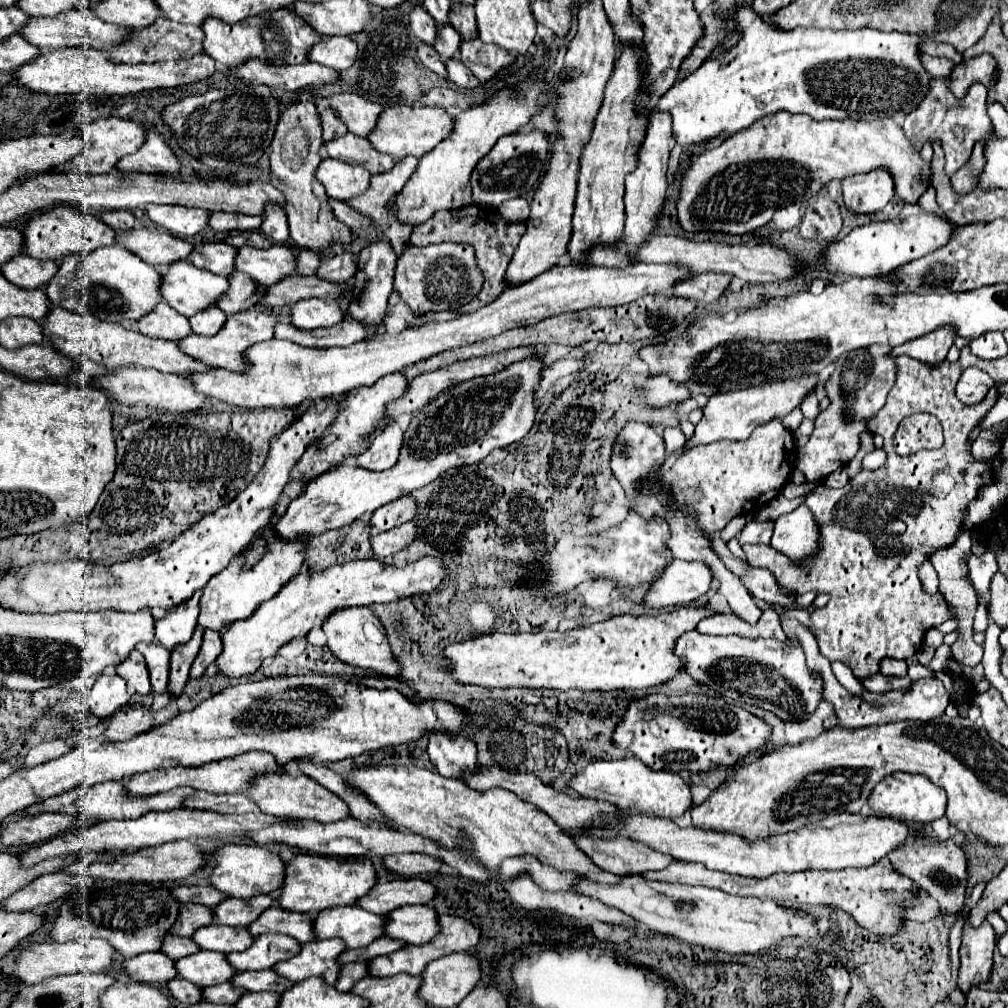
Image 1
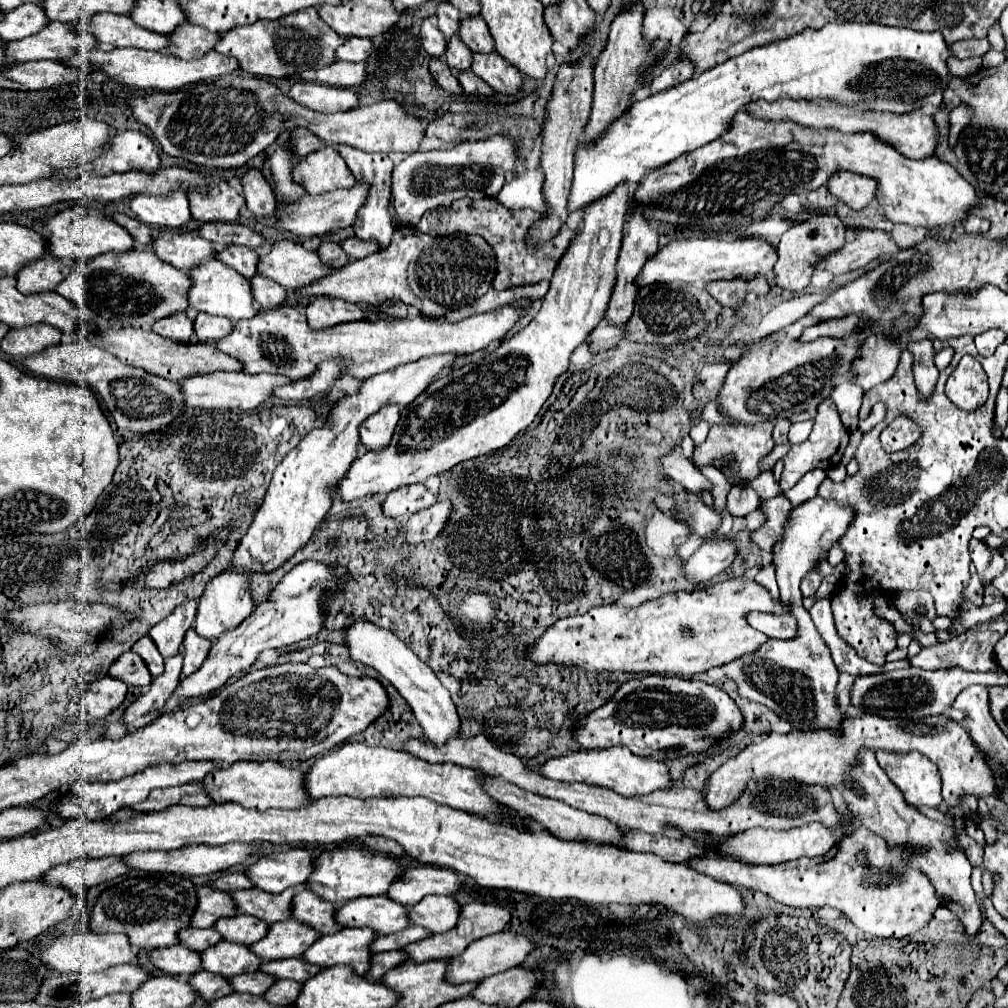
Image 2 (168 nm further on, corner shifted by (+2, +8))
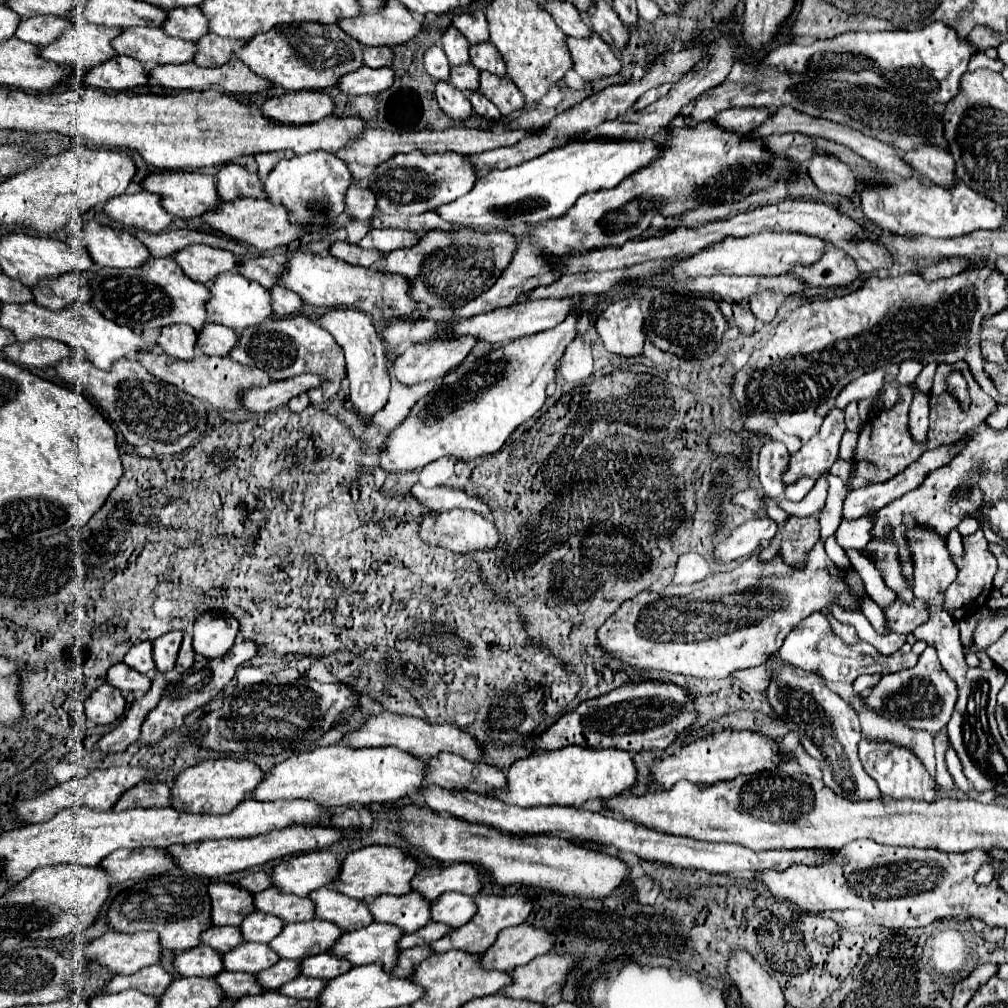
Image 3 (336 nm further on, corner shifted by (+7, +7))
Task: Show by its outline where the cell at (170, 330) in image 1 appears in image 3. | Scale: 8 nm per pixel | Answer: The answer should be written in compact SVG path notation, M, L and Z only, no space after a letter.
M167 326L161 330L161 336L157 338L157 344L173 358L179 360L191 360L195 358L195 342L197 332L191 330L191 326Z

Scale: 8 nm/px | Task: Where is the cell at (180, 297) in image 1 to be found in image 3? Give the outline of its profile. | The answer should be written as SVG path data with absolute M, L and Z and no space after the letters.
M233 272L221 274L215 280L215 284L211 288L211 294L213 294L213 298L207 302L207 316L209 316L209 320L215 322L215 324L223 324L227 328L237 330L237 334L243 332L245 328L257 326L259 322L263 322L263 320L273 316L269 290L265 290L257 282L251 282L251 280L243 278L241 274L233 274Z

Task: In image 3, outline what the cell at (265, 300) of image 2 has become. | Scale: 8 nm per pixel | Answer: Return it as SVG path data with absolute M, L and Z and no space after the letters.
M275 286L269 292L271 292L271 298L273 298L275 318L297 314L303 306L303 300L299 298L299 294L295 294L293 290L285 290L285 286Z

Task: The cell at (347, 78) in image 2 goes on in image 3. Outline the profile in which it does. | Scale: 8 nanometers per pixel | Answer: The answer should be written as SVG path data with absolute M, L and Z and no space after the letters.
M359 68L355 72L345 74L339 80L339 88L347 94L379 94L391 88L395 80L393 68Z

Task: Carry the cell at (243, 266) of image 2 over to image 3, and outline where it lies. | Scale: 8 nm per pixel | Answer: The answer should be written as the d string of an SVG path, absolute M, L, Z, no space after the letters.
M261 256L255 260L247 260L241 262L243 266L239 266L239 272L247 278L247 280L255 280L259 284L263 284L267 290L271 286L279 284L279 274L283 274L283 264L275 262L273 258Z

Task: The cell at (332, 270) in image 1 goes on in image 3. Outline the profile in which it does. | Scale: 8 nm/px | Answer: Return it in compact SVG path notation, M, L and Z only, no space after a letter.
M371 230L361 242L361 248L375 248L383 254L389 254L391 250L415 246L419 242L421 234L419 232L409 232L409 230Z

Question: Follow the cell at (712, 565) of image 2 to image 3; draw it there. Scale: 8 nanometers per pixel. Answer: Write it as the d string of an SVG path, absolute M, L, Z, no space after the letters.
M757 518L731 530L729 536L715 542L715 558L721 562L731 562L741 556L751 556L763 540L773 540L779 532L779 524L771 518Z

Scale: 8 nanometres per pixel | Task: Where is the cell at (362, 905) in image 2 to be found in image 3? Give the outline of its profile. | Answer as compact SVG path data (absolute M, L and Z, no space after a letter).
M415 892L407 896L383 894L369 904L369 910L377 922L395 924L405 930L405 934L411 934L431 920L431 904L433 902L427 902L427 898L419 898L419 894Z

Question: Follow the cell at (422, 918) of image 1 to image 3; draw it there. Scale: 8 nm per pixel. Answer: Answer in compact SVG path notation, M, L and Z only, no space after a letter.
M447 892L433 904L431 914L435 922L443 922L453 928L459 928L475 916L475 910L477 906L471 896L459 892Z

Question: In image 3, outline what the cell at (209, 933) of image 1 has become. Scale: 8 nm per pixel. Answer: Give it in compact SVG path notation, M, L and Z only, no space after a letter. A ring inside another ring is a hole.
M263 912L249 914L241 924L241 932L247 942L269 943L275 936L281 934L281 930L283 930L281 918ZM259 938L267 938L267 940L259 940Z

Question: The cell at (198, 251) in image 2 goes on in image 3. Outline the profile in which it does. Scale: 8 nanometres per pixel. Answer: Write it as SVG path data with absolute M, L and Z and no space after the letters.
M193 244L177 252L173 258L191 280L201 282L205 286L209 286L219 274L231 272L241 264L239 256L203 244Z

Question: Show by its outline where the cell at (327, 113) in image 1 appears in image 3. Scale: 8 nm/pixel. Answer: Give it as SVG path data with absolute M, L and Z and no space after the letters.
M275 152L257 154L257 156L255 156L255 162L257 162L257 166L259 166L257 176L259 176L259 180L263 180L263 178L273 170L273 166L279 162L279 154L275 154Z

